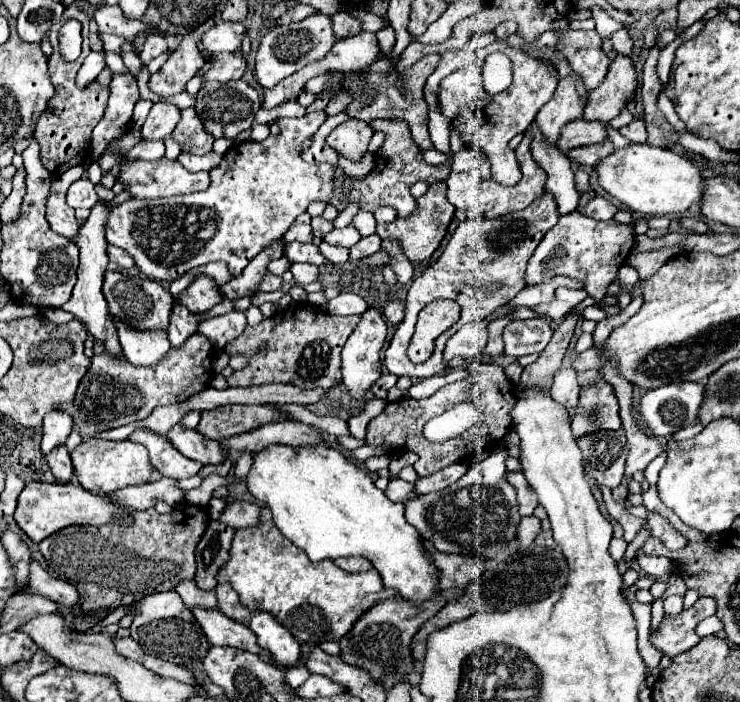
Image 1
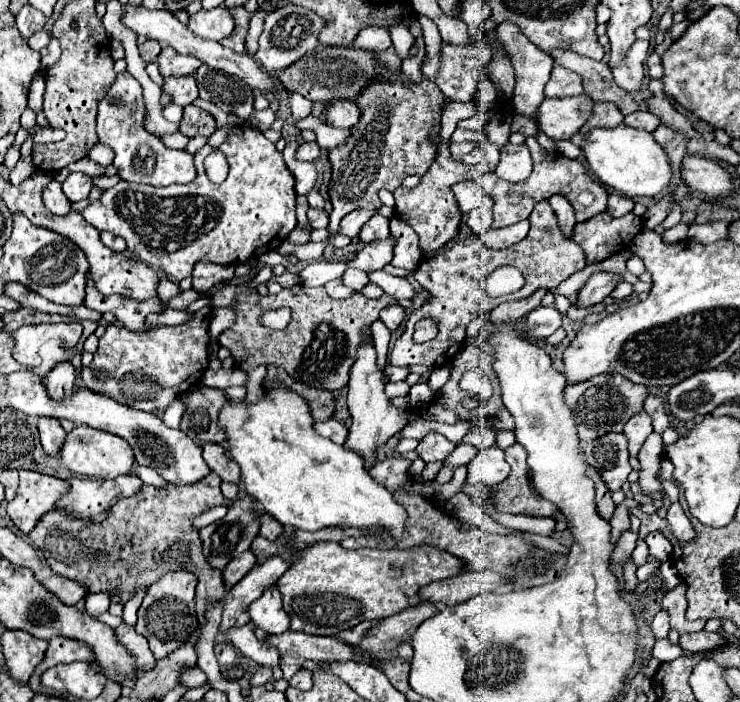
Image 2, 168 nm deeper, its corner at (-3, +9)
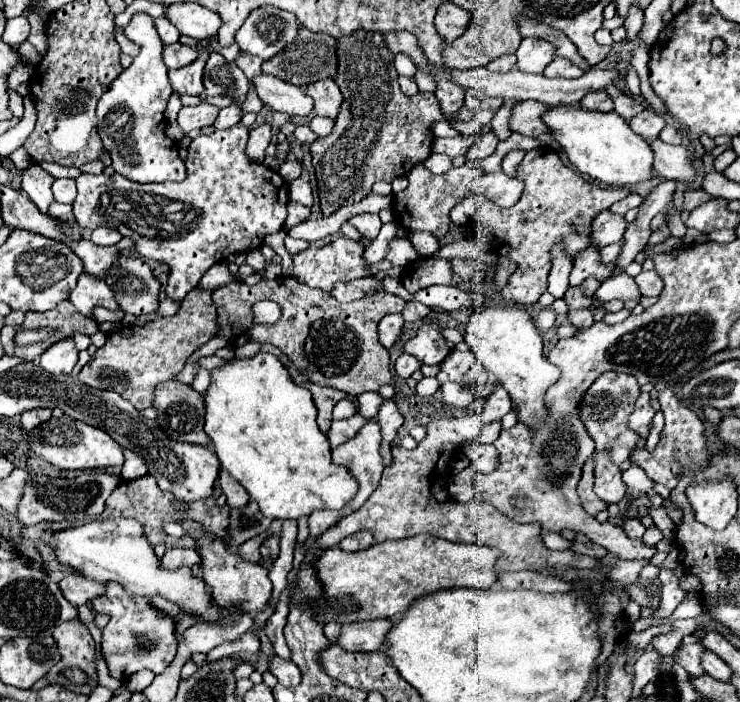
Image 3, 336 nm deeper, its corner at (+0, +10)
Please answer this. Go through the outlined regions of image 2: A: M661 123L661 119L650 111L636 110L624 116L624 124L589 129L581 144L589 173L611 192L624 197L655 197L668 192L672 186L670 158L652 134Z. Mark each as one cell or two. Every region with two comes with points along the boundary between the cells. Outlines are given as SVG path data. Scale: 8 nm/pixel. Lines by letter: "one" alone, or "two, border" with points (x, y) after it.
A: two, border (624, 124), (644, 129), (651, 133)

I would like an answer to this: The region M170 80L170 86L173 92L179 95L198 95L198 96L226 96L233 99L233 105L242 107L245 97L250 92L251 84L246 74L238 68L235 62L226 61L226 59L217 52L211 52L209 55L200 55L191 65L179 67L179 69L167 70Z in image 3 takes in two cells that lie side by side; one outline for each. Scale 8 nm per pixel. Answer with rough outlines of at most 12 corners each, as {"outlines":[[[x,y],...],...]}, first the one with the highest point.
{"outlines":[[[207,56],[204,96],[226,96],[242,107],[251,84],[235,62]],[[208,55],[191,65],[167,70],[179,95],[204,96],[203,71]]]}

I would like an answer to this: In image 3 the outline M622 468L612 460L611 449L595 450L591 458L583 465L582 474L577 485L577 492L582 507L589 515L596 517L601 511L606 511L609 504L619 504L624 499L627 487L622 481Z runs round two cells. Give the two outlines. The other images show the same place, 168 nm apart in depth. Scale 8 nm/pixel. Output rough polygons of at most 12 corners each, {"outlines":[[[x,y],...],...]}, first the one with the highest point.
{"outlines":[[[611,449],[595,450],[594,491],[619,504],[627,487]],[[591,458],[583,465],[577,485],[582,507],[596,517],[609,504],[594,491],[594,464]]]}

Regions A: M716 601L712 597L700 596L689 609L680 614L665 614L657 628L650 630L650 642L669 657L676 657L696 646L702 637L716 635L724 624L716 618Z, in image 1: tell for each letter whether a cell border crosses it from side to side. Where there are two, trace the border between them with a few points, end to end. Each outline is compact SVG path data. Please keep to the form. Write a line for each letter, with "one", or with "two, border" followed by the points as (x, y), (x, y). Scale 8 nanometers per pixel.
A: two, border (714, 615), (708, 615), (695, 627), (695, 632), (701, 637)

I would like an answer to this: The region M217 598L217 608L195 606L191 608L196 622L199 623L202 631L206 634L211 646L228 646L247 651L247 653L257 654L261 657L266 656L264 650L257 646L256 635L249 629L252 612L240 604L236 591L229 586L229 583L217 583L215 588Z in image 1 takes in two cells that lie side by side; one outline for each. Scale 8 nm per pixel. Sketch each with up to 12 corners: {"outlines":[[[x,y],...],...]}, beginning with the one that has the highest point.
{"outlines":[[[217,583],[217,609],[242,624],[252,612],[229,583]],[[217,608],[191,611],[211,646],[228,646],[261,657],[247,624]]]}

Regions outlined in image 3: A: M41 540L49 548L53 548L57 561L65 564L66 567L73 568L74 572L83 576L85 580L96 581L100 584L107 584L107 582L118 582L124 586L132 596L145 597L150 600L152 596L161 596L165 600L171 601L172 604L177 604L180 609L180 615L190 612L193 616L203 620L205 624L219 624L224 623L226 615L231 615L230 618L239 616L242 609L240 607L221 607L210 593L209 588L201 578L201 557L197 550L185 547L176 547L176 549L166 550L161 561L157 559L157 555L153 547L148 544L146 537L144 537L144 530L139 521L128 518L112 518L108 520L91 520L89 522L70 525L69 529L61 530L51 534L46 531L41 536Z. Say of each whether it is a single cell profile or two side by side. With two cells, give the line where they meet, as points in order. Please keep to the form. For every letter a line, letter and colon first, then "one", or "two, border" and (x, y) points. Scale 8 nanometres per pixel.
A: two, border (160, 561), (159, 564), (162, 568), (175, 569), (187, 566), (195, 575), (199, 575)

